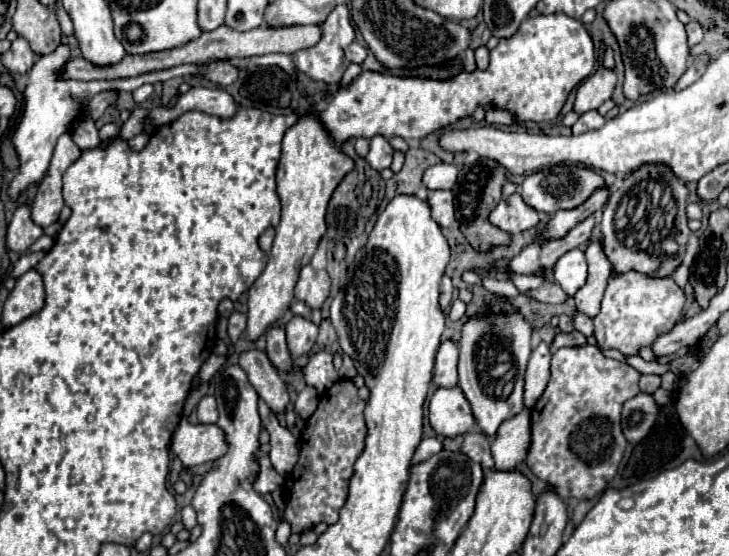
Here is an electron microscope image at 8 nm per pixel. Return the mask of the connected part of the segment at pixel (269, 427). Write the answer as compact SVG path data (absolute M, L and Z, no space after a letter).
M260 401L260 417L264 429L270 435L270 461L274 469L282 477L286 477L292 473L292 467L298 459L298 437L294 437L290 429L280 425L278 417L270 411L270 407L264 401Z

